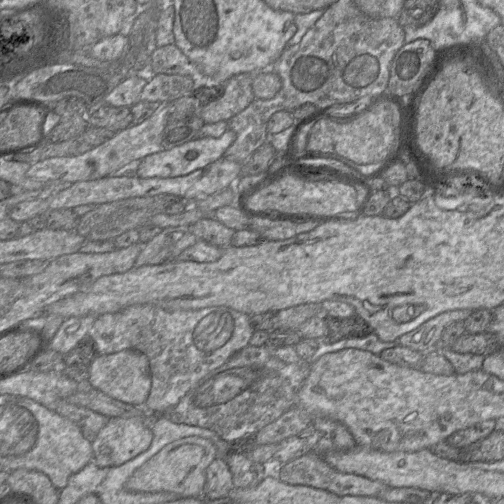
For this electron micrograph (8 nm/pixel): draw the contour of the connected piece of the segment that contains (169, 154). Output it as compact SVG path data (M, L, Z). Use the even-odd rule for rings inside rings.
M228 128L218 138L194 138L172 149L162 149L140 161L137 176L168 178L187 175L221 158L235 139L236 133Z

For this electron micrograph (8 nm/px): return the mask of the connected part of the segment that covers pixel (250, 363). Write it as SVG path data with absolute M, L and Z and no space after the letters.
M264 344L256 347L248 345L235 353L222 366L203 377L176 406L169 408L162 415L177 424L212 430L224 441L233 443L243 437L255 436L263 427L297 406L298 392L309 373L309 362L301 358L293 346L275 347Z

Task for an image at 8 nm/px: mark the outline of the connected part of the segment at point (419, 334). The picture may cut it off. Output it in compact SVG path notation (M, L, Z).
M456 309L438 314L417 329L402 335L399 345L423 353L440 347L440 339L445 327L455 321L464 321L471 315L470 309Z

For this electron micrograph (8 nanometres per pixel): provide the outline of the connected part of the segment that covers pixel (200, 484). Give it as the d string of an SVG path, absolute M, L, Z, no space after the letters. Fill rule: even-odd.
M189 436L164 446L157 454L138 468L126 481L129 492L170 492L182 498L202 498L206 470L218 457L215 445L208 439Z

